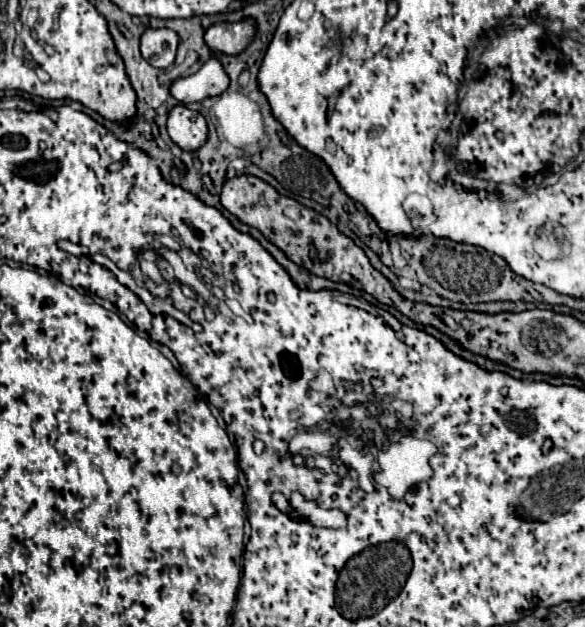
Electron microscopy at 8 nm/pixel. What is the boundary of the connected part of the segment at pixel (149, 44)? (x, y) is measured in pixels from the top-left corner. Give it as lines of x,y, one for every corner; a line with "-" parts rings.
159,28
159,30
147,30
141,36
141,54
143,58
155,66
155,68
169,68
175,60
179,36
169,30
169,28

